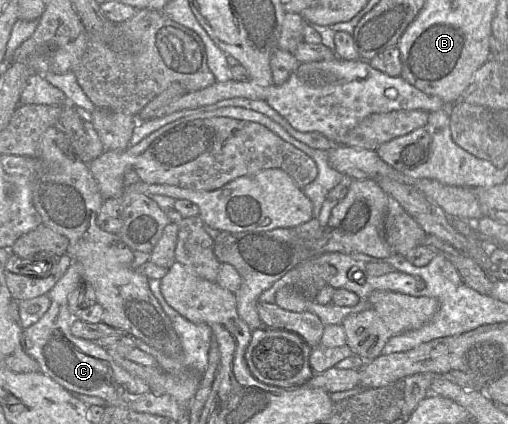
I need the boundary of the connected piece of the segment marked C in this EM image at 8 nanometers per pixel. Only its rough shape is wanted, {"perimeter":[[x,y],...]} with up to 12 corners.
{"perimeter":[[73,261],[24,351],[72,394],[105,402],[150,392],[95,341],[72,335]]}

